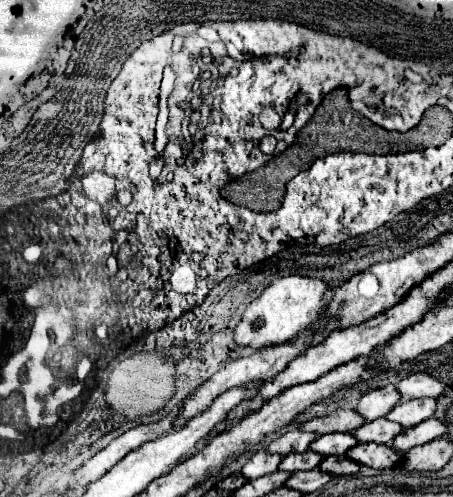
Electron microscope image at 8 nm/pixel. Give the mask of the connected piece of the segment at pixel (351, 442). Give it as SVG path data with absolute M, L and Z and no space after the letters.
M336 432L336 434L324 434L316 438L316 444L312 444L312 450L322 456L344 456L350 448L354 448L358 442L352 434Z

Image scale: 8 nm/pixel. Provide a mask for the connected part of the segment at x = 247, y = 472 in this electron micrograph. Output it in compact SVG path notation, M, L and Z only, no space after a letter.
M258 450L242 468L242 474L248 478L248 480L256 480L260 476L266 476L266 474L272 474L278 470L278 464L282 462L284 456L280 454L270 454L268 450Z

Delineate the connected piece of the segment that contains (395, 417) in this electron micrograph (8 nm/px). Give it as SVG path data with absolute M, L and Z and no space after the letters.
M418 398L418 400L408 400L396 404L392 412L386 416L392 422L402 424L404 428L412 428L428 418L432 418L436 412L436 398Z

